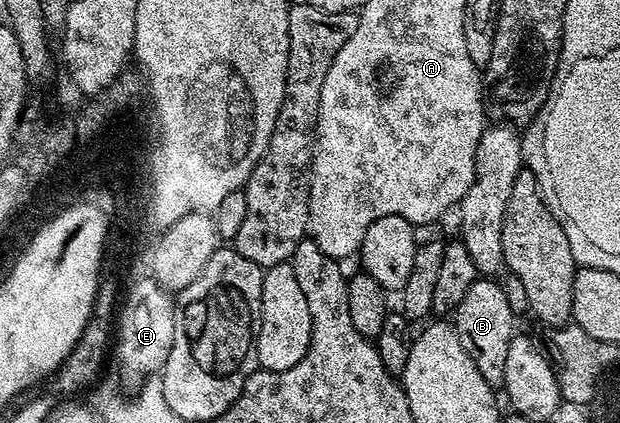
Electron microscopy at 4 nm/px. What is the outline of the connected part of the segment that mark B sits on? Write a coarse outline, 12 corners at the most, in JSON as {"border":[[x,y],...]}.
{"border":[[493,277],[455,312],[457,336],[494,389],[505,382],[515,316]]}

